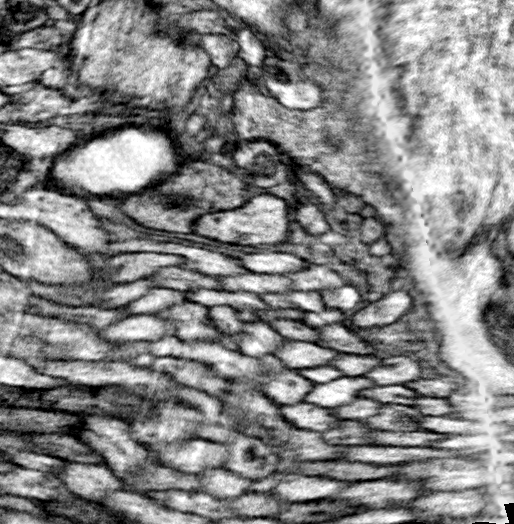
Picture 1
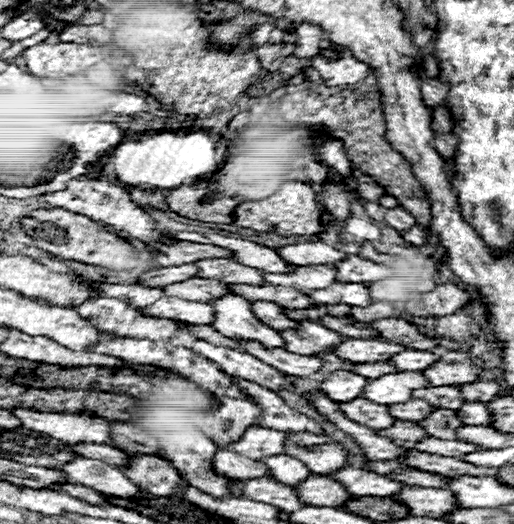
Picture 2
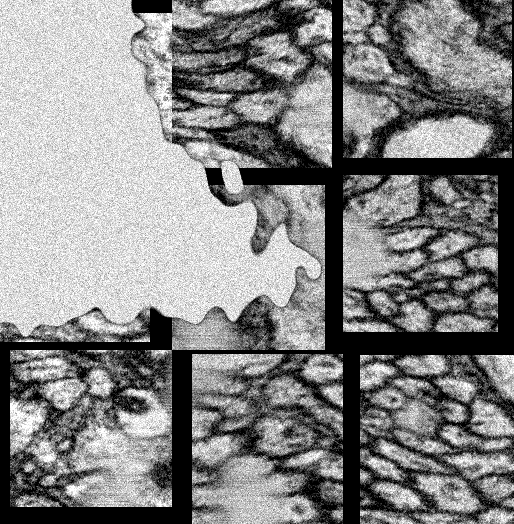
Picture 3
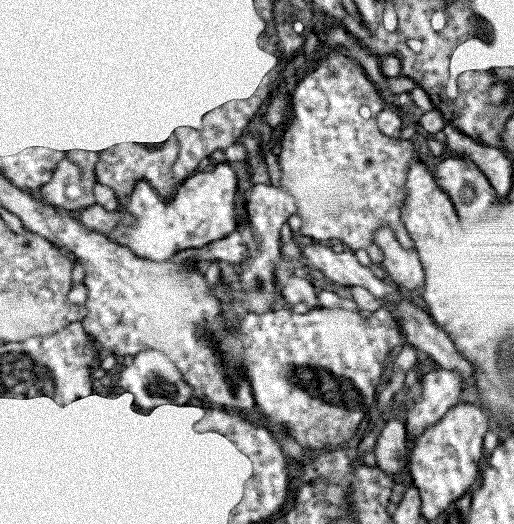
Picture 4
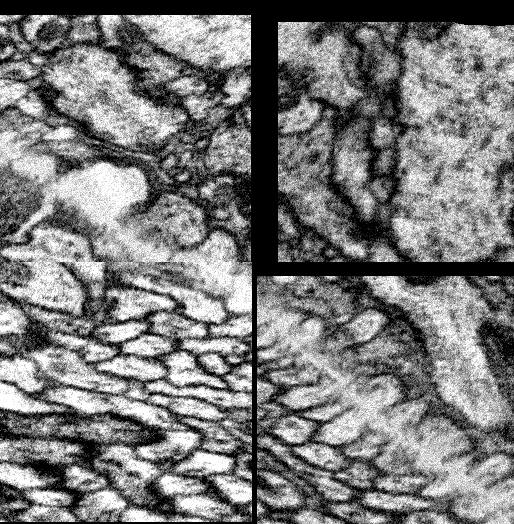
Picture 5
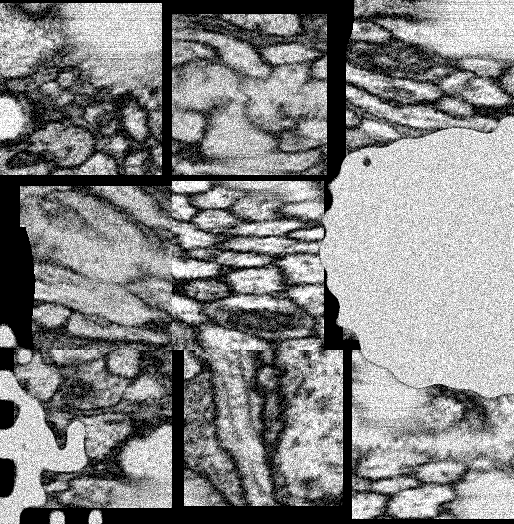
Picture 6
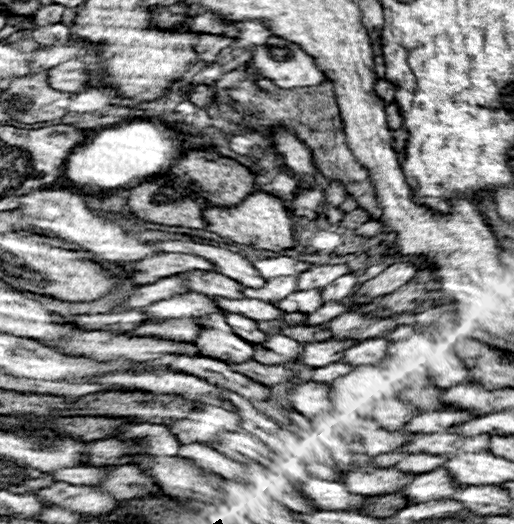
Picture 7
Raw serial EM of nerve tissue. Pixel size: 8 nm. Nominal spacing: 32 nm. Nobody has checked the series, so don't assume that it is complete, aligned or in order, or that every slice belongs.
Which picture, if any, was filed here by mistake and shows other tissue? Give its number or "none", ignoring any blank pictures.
4

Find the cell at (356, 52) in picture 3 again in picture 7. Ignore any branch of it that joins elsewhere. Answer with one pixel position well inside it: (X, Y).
(28, 100)

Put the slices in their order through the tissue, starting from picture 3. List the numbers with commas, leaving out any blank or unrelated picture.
3, 1, 5, 2, 6, 7

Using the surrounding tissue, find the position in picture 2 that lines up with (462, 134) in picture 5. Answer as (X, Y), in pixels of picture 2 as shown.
(511, 90)

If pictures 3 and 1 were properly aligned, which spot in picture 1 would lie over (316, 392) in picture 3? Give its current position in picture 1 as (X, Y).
(276, 411)

